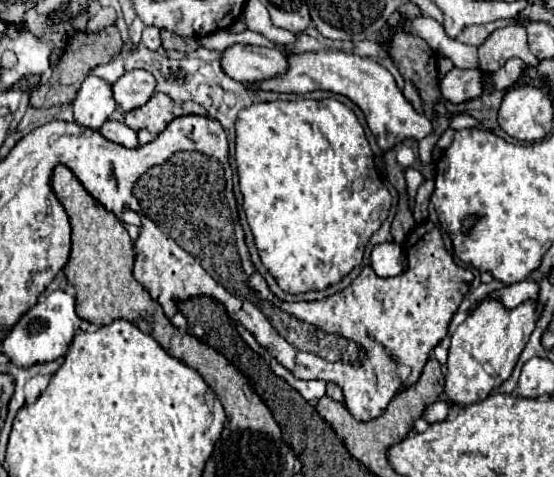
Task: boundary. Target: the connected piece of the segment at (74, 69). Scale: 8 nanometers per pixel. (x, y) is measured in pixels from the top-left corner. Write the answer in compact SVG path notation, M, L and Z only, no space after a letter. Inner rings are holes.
M110 25L98 33L76 33L70 43L68 49L62 55L62 67L56 65L54 67L54 75L50 77L50 81L46 85L42 85L40 89L32 91L32 107L50 107L54 103L72 103L82 81L86 79L86 75L100 63L108 63L112 61L118 53L122 51L122 37L116 25Z

